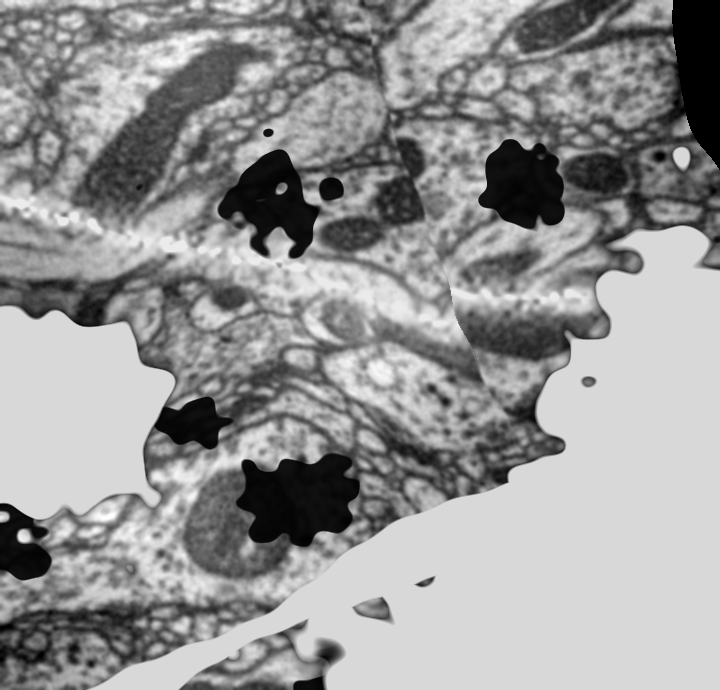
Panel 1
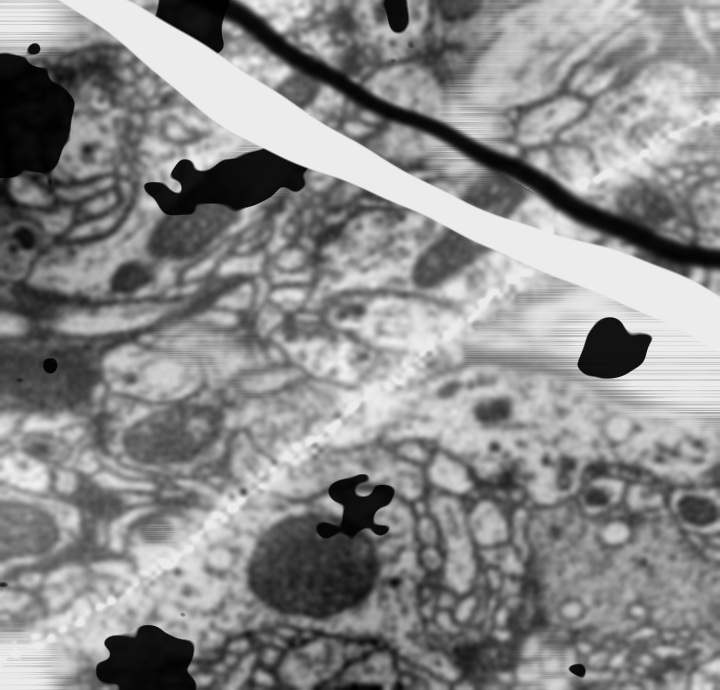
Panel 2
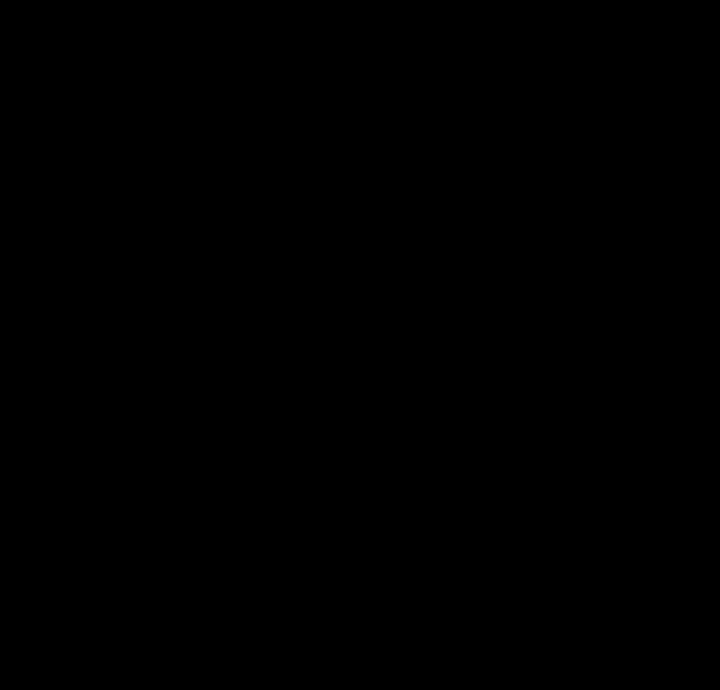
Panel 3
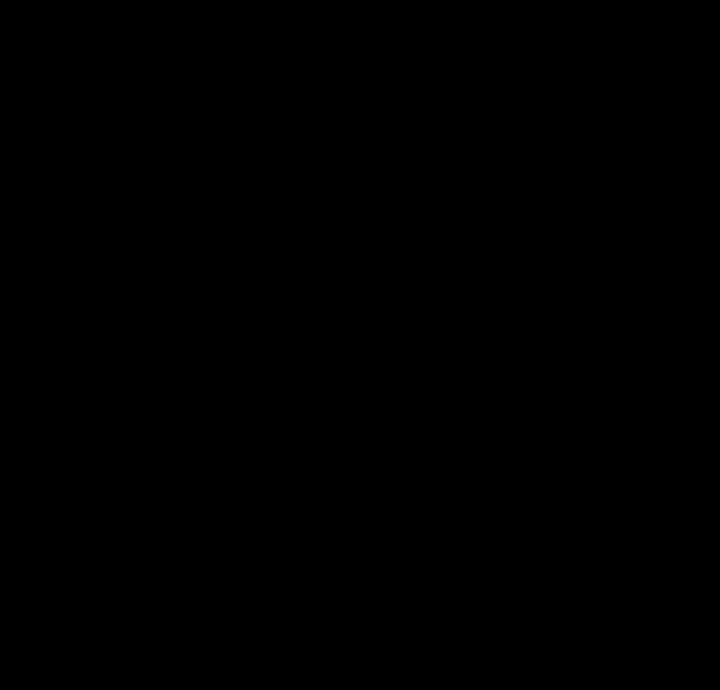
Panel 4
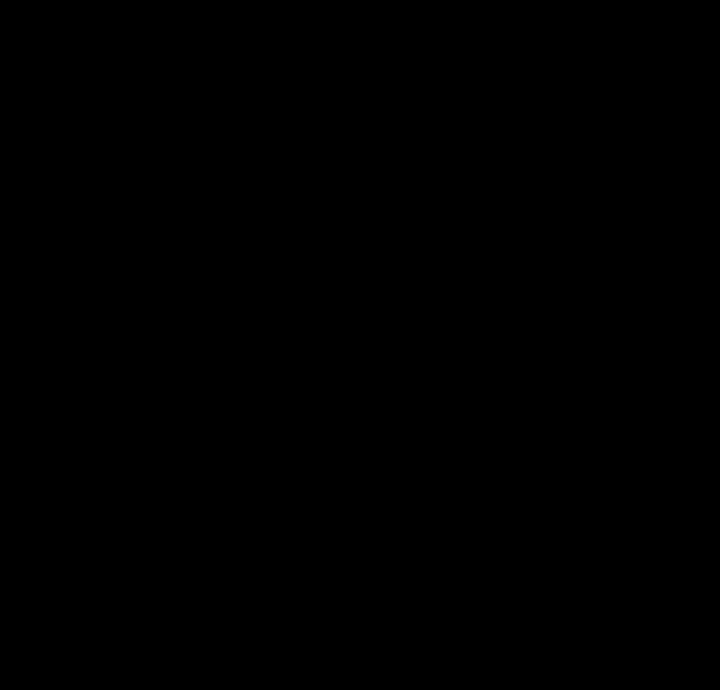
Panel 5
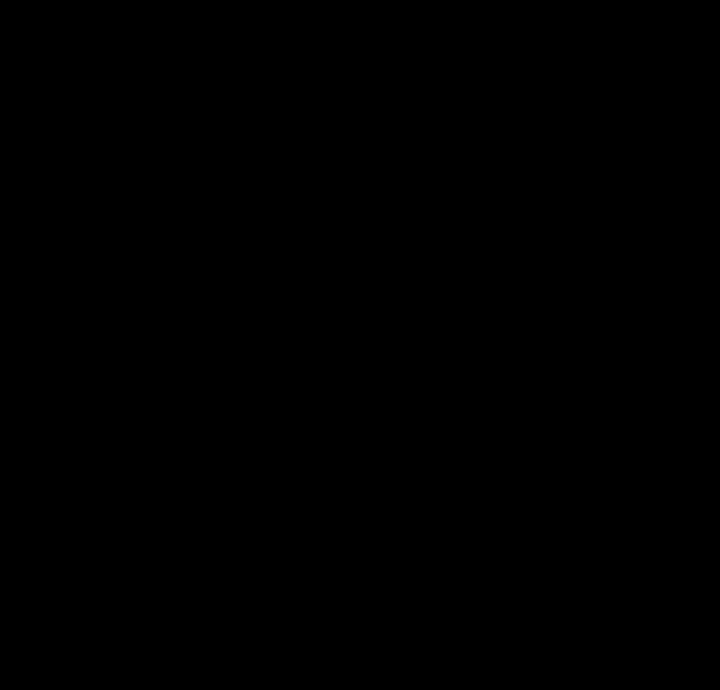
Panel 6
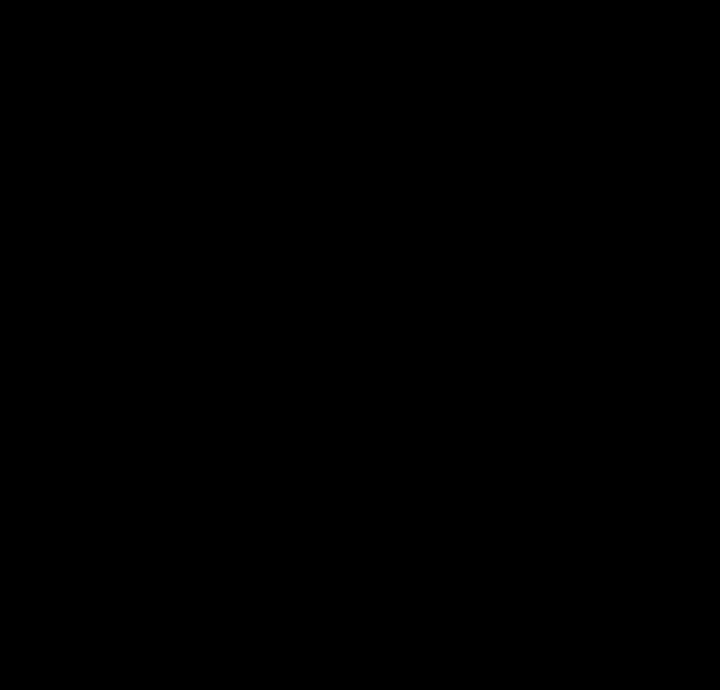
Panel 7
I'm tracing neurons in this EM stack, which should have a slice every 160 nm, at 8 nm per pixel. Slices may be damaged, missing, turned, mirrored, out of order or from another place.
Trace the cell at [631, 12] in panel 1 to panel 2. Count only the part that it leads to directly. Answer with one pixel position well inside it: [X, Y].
[717, 19]

